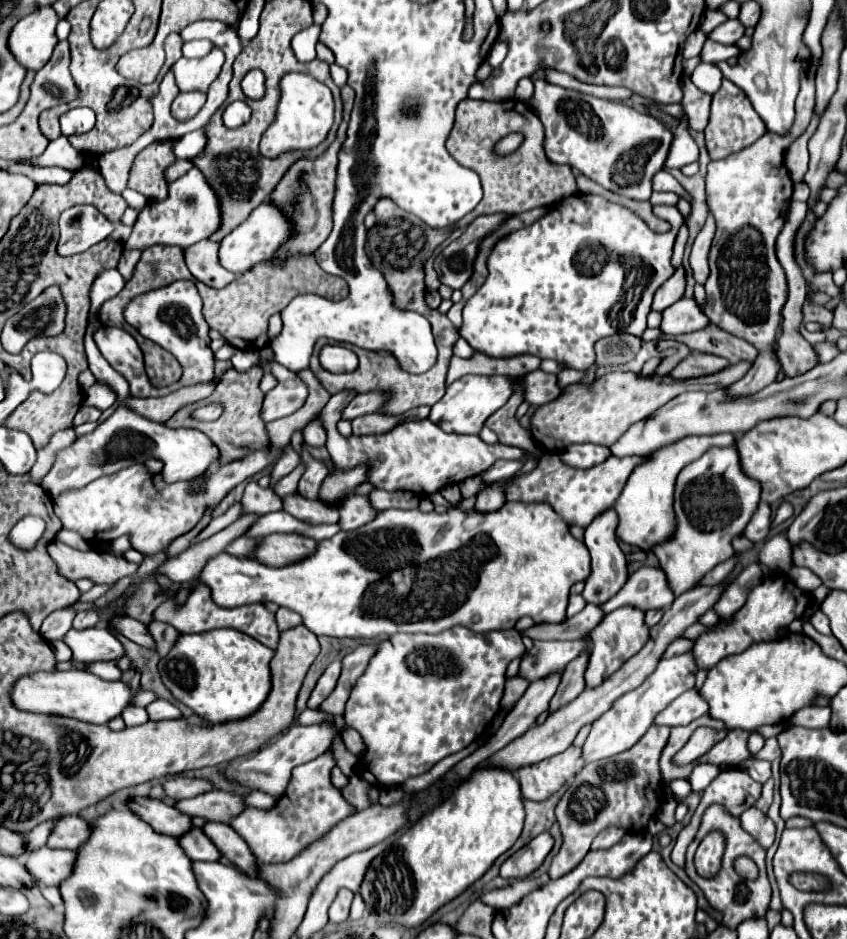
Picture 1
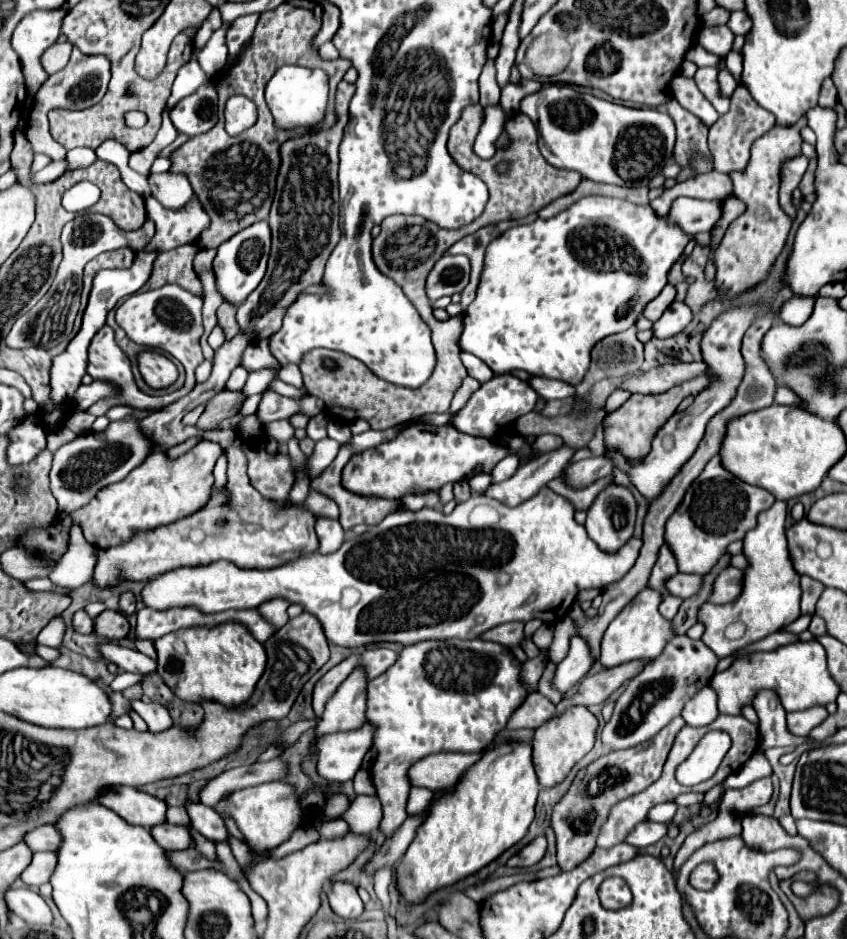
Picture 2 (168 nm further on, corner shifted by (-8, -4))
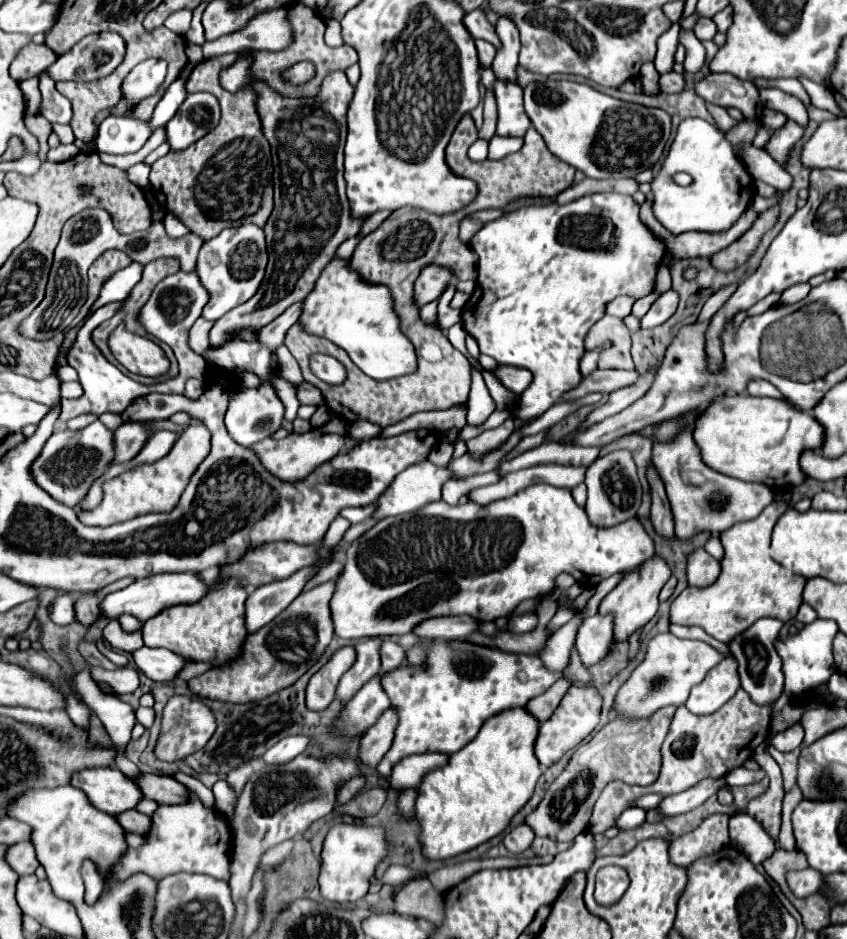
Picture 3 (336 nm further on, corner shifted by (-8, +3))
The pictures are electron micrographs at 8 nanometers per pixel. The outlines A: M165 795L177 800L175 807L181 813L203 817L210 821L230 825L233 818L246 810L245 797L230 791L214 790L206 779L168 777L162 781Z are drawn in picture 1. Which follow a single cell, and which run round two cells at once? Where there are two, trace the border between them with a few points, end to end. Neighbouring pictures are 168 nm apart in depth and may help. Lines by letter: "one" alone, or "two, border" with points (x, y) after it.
A: two, border (213, 790), (190, 798), (181, 798), (177, 801)

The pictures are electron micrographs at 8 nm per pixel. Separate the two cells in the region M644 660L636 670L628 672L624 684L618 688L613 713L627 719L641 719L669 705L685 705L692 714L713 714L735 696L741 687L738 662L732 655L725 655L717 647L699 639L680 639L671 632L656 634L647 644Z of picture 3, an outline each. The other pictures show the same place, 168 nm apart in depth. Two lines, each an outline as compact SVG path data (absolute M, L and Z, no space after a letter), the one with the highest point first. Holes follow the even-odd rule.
M671 632L656 634L647 644L644 660L636 670L628 672L624 684L618 688L613 713L627 719L641 719L669 705L685 705L693 686L704 681L711 668L727 657L717 647L699 639L680 639Z
M727 655L711 668L704 681L693 686L685 706L692 714L713 714L734 697L740 687L738 662L734 656Z

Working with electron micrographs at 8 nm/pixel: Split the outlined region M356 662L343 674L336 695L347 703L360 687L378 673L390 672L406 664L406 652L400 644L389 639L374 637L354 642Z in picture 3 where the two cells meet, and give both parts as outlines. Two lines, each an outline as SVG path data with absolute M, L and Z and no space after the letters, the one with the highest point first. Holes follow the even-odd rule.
M374 637L354 642L357 652L356 662L343 674L337 686L336 695L340 701L347 703L356 695L360 687L381 673L381 647L384 638Z
M389 639L381 647L381 673L390 672L406 664L406 652L400 644Z

